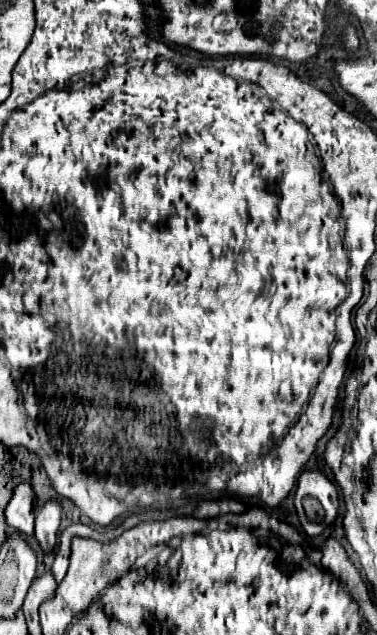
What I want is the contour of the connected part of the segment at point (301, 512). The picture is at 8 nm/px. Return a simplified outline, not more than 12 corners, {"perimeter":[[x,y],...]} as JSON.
{"perimeter":[[302,472],[294,502],[302,530],[322,534],[338,518],[338,490]]}

